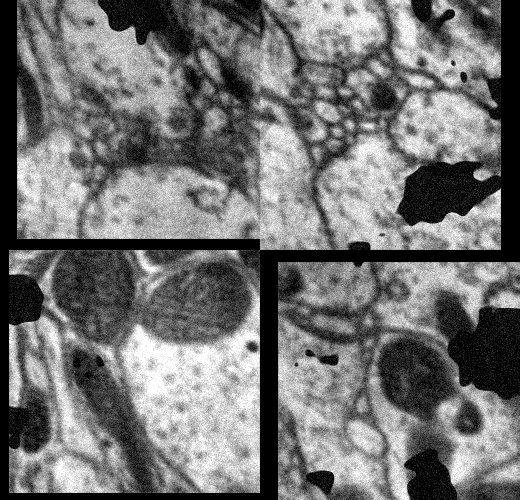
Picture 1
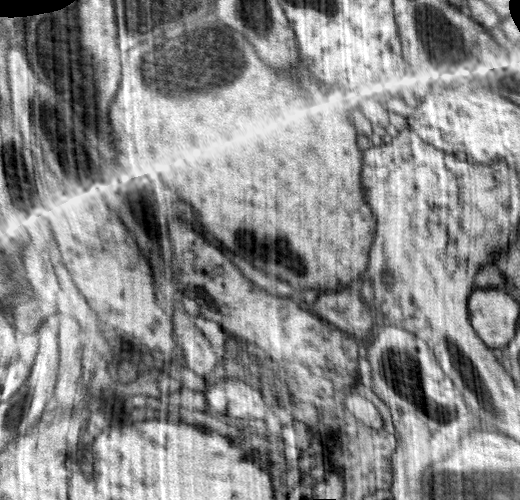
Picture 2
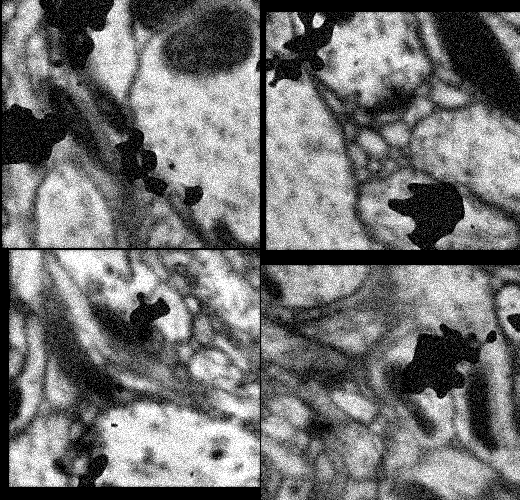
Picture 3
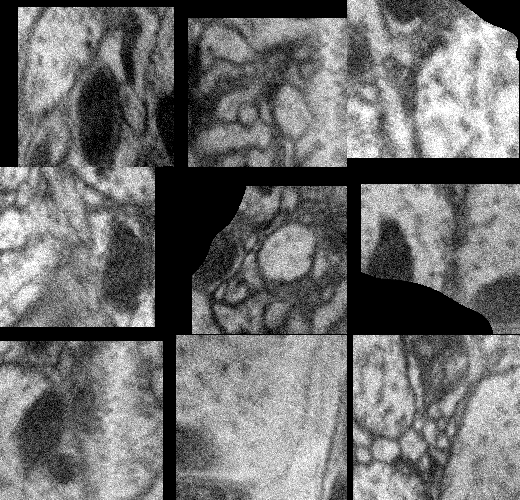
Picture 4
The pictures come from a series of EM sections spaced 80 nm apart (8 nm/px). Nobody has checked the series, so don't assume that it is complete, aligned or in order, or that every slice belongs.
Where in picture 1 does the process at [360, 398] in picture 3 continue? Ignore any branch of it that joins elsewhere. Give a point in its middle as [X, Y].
[366, 438]

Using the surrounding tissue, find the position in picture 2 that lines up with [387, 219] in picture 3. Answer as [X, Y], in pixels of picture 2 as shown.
[392, 185]

